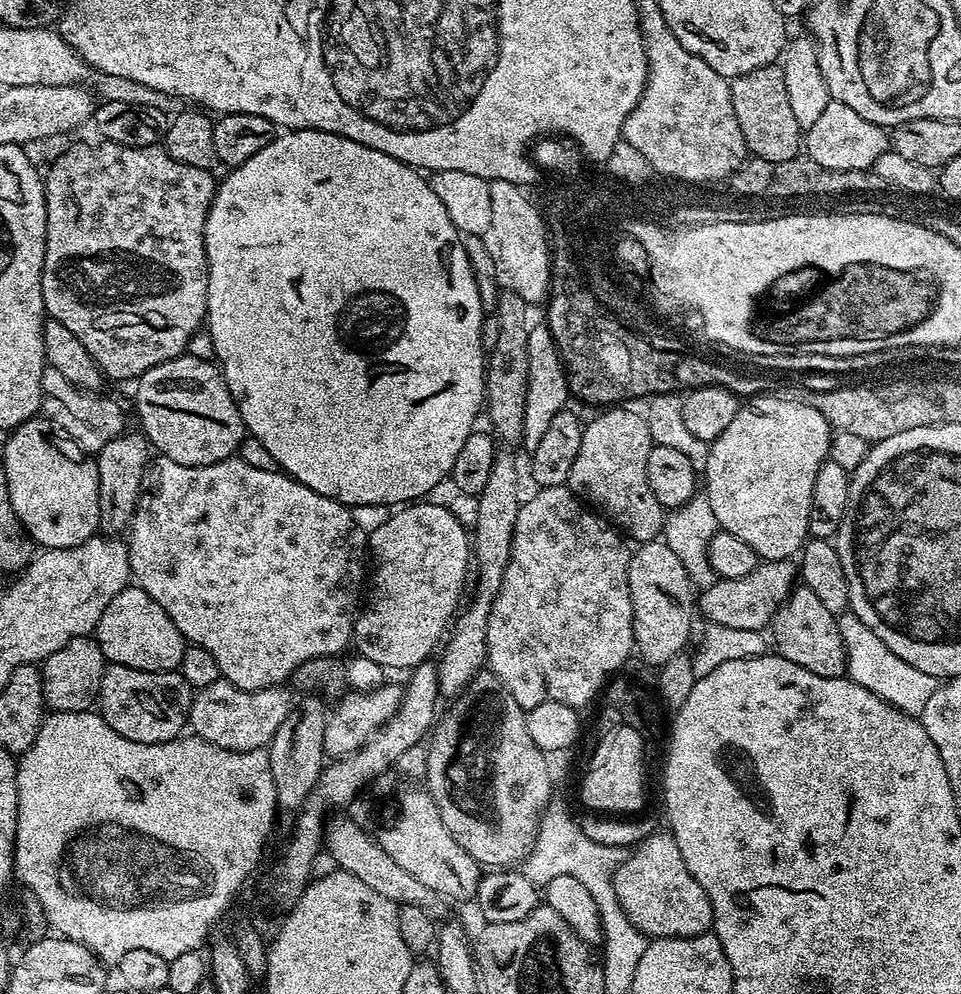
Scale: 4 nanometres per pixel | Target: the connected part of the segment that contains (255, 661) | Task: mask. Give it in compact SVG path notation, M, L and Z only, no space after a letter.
M160 456L153 459L144 471L140 501L136 504L136 512L132 515L130 531L126 536L128 561L132 567L131 575L141 590L150 594L150 598L154 598L154 602L158 602L158 606L162 606L162 610L170 614L174 626L178 626L178 630L189 645L206 650L212 655L214 662L218 662L223 679L251 692L275 688L283 685L296 668L319 661L321 659L319 656L332 656L335 652L342 651L347 644L349 647L352 628L358 615L358 605L361 603L360 587L363 584L365 587L366 584L366 576L364 580L366 532L365 529L360 529L360 524L352 517L352 512L353 509L349 505L326 498L279 470L275 472L258 470L239 458L195 468L182 466L170 458Z

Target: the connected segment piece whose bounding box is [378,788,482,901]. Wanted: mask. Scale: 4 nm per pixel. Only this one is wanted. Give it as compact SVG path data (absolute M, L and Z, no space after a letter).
M412 788L400 796L396 804L397 812L393 820L388 820L380 828L378 842L402 866L402 870L414 874L418 882L430 886L430 890L437 892L439 896L452 900L471 901L478 890L478 882L482 875L481 865L477 864L458 842L442 826L442 818L438 814L438 806L434 806L434 798L426 790L420 792Z

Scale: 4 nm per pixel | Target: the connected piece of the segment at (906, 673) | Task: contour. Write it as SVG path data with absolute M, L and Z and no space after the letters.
M852 611L839 617L838 623L844 643L844 657L848 660L847 679L878 694L898 711L919 718L922 710L926 710L926 702L930 702L930 694L934 694L938 686L937 677L917 670L910 666L910 662L902 662L902 658L886 647L882 638L878 638L878 634L874 634L874 630L870 630L870 626L866 626L866 622L862 622L862 618L855 616Z

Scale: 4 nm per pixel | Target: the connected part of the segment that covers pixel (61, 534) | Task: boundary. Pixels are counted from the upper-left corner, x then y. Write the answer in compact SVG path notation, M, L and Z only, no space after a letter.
M33 418L22 422L18 427L11 429L7 433L8 441L4 444L4 460L2 467L6 470L6 486L10 490L10 502L14 506L14 514L18 514L18 518L22 522L24 531L41 549L50 548L69 548L70 546L78 546L82 542L86 542L91 536L97 535L100 527L100 487L98 486L98 470L96 469L96 461L91 455L85 454L69 436L61 434L54 427L51 420L47 418Z

